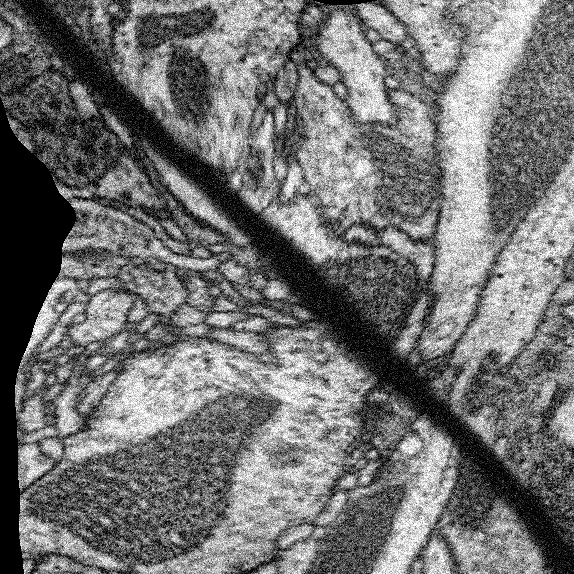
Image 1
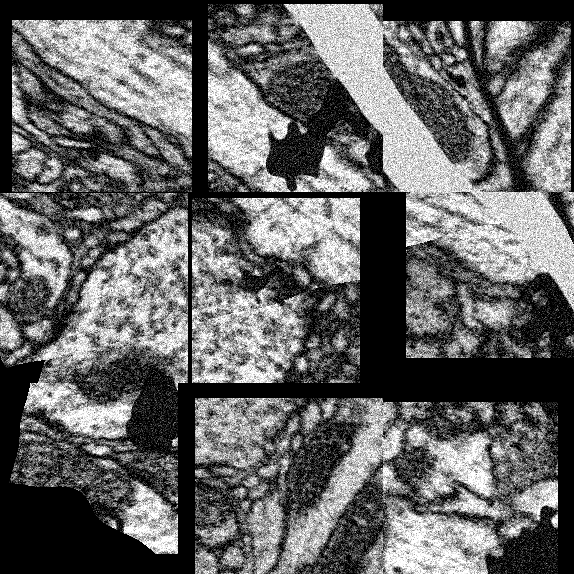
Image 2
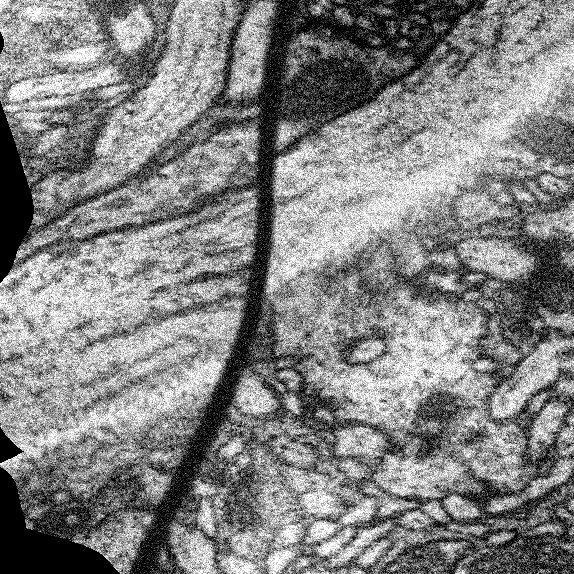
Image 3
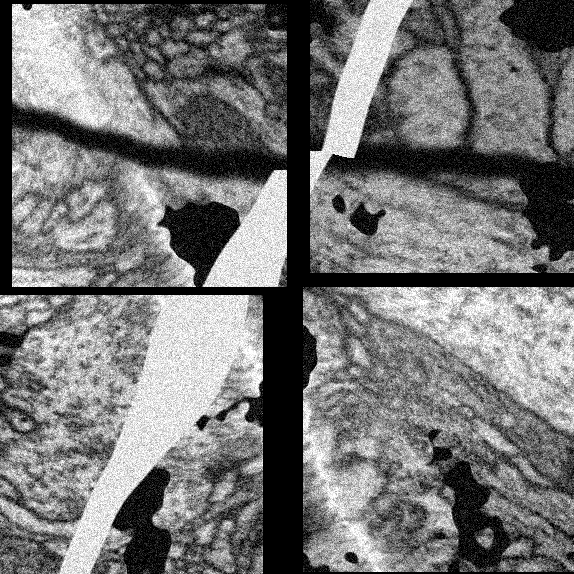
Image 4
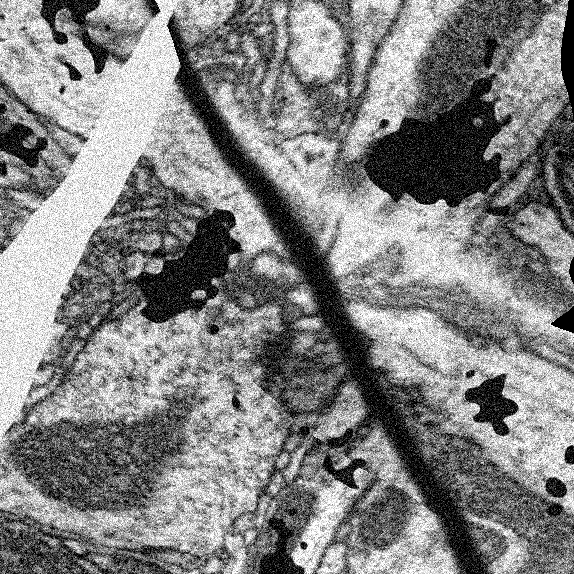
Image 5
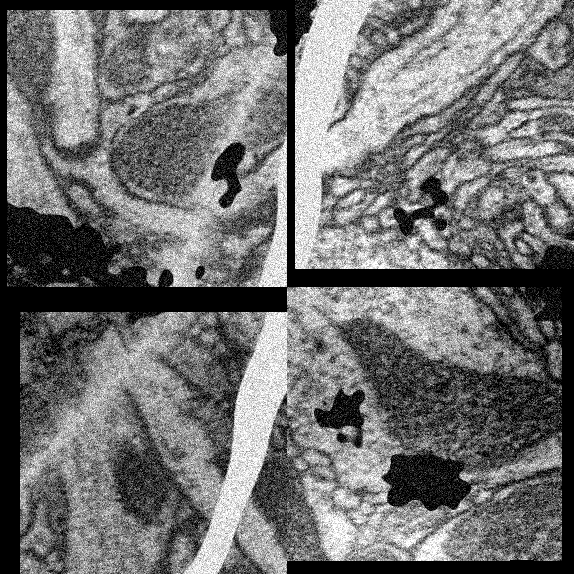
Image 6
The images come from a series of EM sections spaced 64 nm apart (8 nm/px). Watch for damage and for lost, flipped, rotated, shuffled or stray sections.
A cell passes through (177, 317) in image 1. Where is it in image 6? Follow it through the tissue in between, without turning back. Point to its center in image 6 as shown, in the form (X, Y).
(426, 228)

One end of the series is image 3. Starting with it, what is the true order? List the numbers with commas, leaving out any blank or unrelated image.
3, 4, 2, 5, 6, 1

